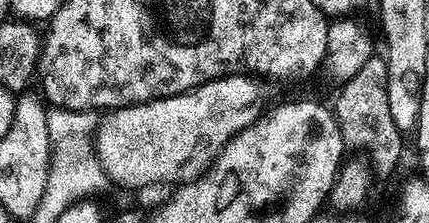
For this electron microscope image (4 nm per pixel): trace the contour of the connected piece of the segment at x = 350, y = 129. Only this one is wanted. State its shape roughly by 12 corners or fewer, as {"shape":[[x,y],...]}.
{"shape":[[373,54],[333,103],[344,149],[376,177],[403,156],[387,62]]}

